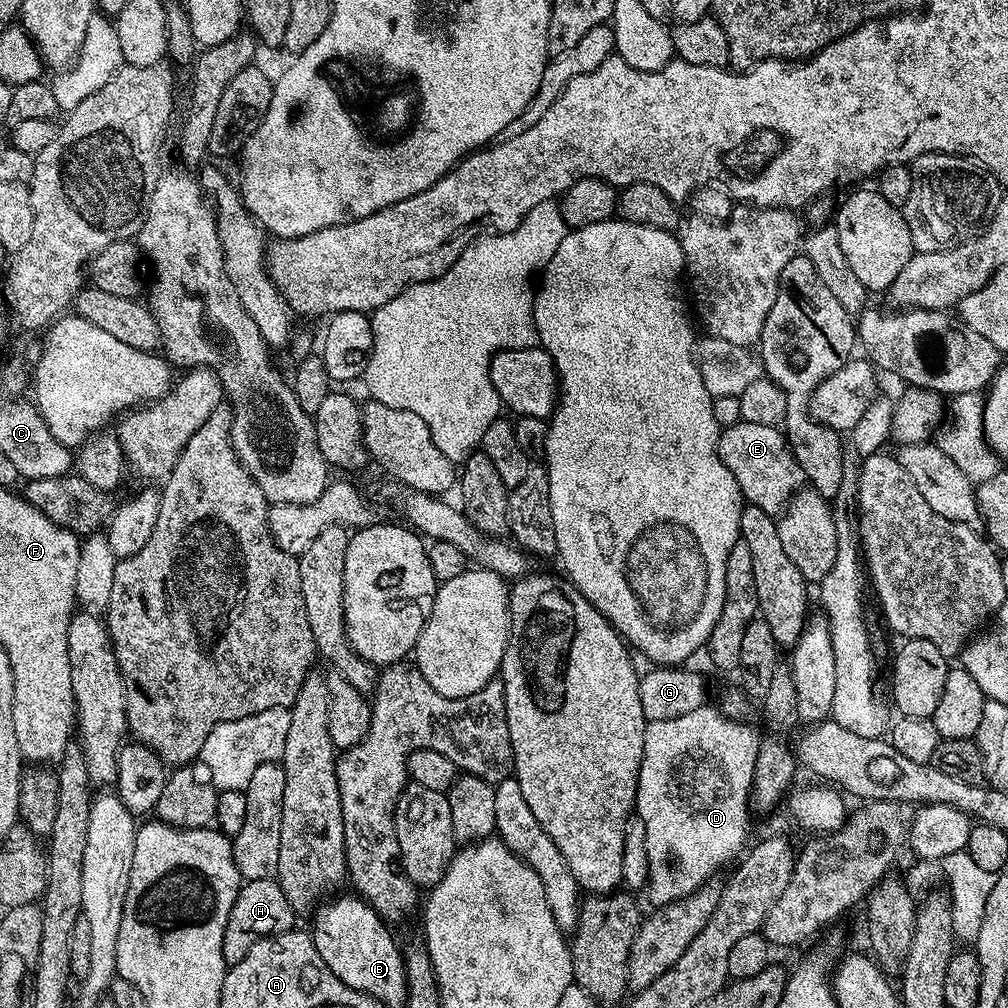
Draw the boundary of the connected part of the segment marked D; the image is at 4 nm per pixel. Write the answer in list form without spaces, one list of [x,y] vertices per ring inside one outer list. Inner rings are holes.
[[[705,706],[682,714],[682,718],[649,723],[634,812],[646,822],[646,893],[655,907],[664,907],[694,893],[709,883],[727,860],[735,861],[745,851],[749,843],[748,812],[759,745],[757,733],[752,733],[739,719],[725,716],[719,707]]]

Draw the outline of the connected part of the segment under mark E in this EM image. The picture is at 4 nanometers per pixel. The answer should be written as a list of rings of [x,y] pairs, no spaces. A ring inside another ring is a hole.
[[[740,419],[734,426],[721,431],[716,453],[722,458],[722,466],[734,474],[741,497],[767,512],[783,512],[789,500],[805,487],[802,470],[794,454],[788,451],[788,441],[777,426],[758,426],[758,422]]]

